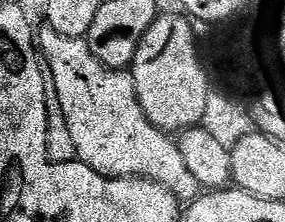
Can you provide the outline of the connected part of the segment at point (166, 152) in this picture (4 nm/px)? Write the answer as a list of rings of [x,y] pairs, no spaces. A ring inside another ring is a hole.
[[[46,24],[41,25],[41,30],[40,27],[38,30],[38,50],[42,61],[50,64],[50,72],[54,72],[54,89],[58,91],[58,104],[62,104],[62,116],[66,116],[66,125],[70,128],[70,136],[74,140],[79,161],[108,178],[148,178],[152,182],[162,184],[180,200],[192,200],[197,197],[198,185],[190,168],[186,168],[186,160],[182,160],[179,145],[173,139],[171,142],[168,139],[171,137],[148,119],[138,100],[138,92],[128,70],[111,70],[98,60],[98,56],[94,56],[85,39],[62,36],[62,32],[54,32],[54,28]]]

